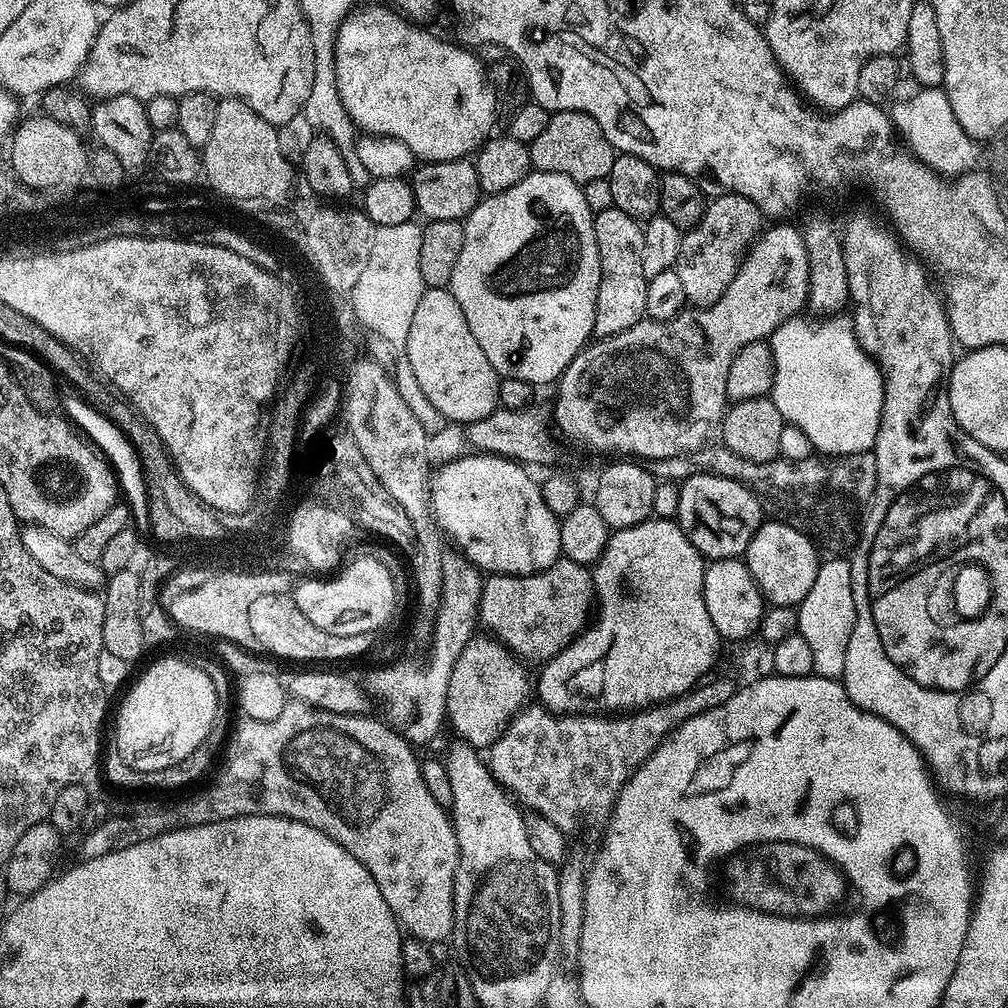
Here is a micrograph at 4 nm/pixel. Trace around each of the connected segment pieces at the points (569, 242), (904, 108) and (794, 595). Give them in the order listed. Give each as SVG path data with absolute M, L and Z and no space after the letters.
M532 170L517 184L510 186L510 190L485 195L474 211L464 217L462 254L458 254L458 262L454 262L450 291L454 294L454 298L458 298L458 306L462 306L462 314L466 314L466 323L470 326L478 346L482 346L482 354L490 358L490 366L494 366L497 376L522 378L522 382L530 382L534 386L555 385L560 375L566 370L566 366L570 366L572 359L580 353L585 344L593 339L594 302L598 302L598 282L600 281L600 259L598 258L598 242L594 238L593 215L590 206L586 206L584 189L581 185L566 178L566 174Z
M943 87L925 88L908 96L890 108L890 119L899 139L905 140L907 151L921 164L940 178L959 178L971 173L977 167L982 156L982 148L977 141L958 126L958 118L954 118L954 110L950 110L950 98Z
M771 518L765 519L754 538L750 538L748 550L742 559L754 582L760 587L765 601L769 605L777 604L780 608L792 608L806 598L821 563L816 545L806 538L806 534L794 530L794 526L786 526L781 520Z

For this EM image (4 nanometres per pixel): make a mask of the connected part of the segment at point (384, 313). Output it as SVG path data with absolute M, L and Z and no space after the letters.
M406 224L399 228L388 228L380 232L378 247L374 249L368 269L361 271L356 288L356 306L359 308L355 319L370 330L377 329L390 341L392 350L403 349L410 334L410 321L414 319L414 309L418 298L422 298L425 286L422 282L422 270L418 270L418 254L422 246L422 232Z

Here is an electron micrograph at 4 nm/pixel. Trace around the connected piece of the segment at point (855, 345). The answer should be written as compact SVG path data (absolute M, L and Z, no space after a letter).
M828 314L823 318L812 318L816 320L804 320L803 315L793 316L785 324L778 326L778 330L773 332L770 337L772 350L772 391L770 398L774 402L774 406L778 406L785 422L793 424L798 430L802 430L806 434L806 438L810 438L813 449L825 456L849 456L859 452L873 451L876 446L876 435L878 434L880 415L884 405L884 379L880 377L880 370L862 350L862 346L856 337L856 329L852 327L851 319L847 315L842 315L844 314Z

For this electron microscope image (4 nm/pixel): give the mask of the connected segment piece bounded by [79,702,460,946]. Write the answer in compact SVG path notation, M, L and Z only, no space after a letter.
M290 702L270 722L258 722L240 718L240 721L231 729L227 738L226 751L222 756L222 763L215 773L216 781L209 788L204 788L201 792L196 792L193 796L188 796L185 800L180 800L177 804L168 804L165 808L152 808L149 812L140 812L137 816L116 816L109 815L107 820L101 824L91 825L83 833L84 841L80 844L80 856L86 860L102 858L102 854L110 854L114 850L126 850L126 846L138 846L138 842L146 842L150 838L158 838L167 832L173 832L179 828L193 828L203 824L213 824L223 820L233 820L239 816L284 816L288 821L310 826L312 831L326 834L328 840L335 842L337 848L343 848L347 855L351 856L355 863L359 864L363 871L378 882L378 890L382 890L382 898L386 898L386 906L396 915L396 921L400 923L401 929L411 937L423 940L429 946L436 946L439 940L447 941L452 934L454 927L454 874L458 870L458 838L452 825L452 817L446 811L445 805L439 804L426 790L426 782L422 782L420 773L420 760L415 756L413 745L409 744L404 737L388 727L383 719L375 720L372 714L334 714L321 708L312 708L309 704L297 704Z

